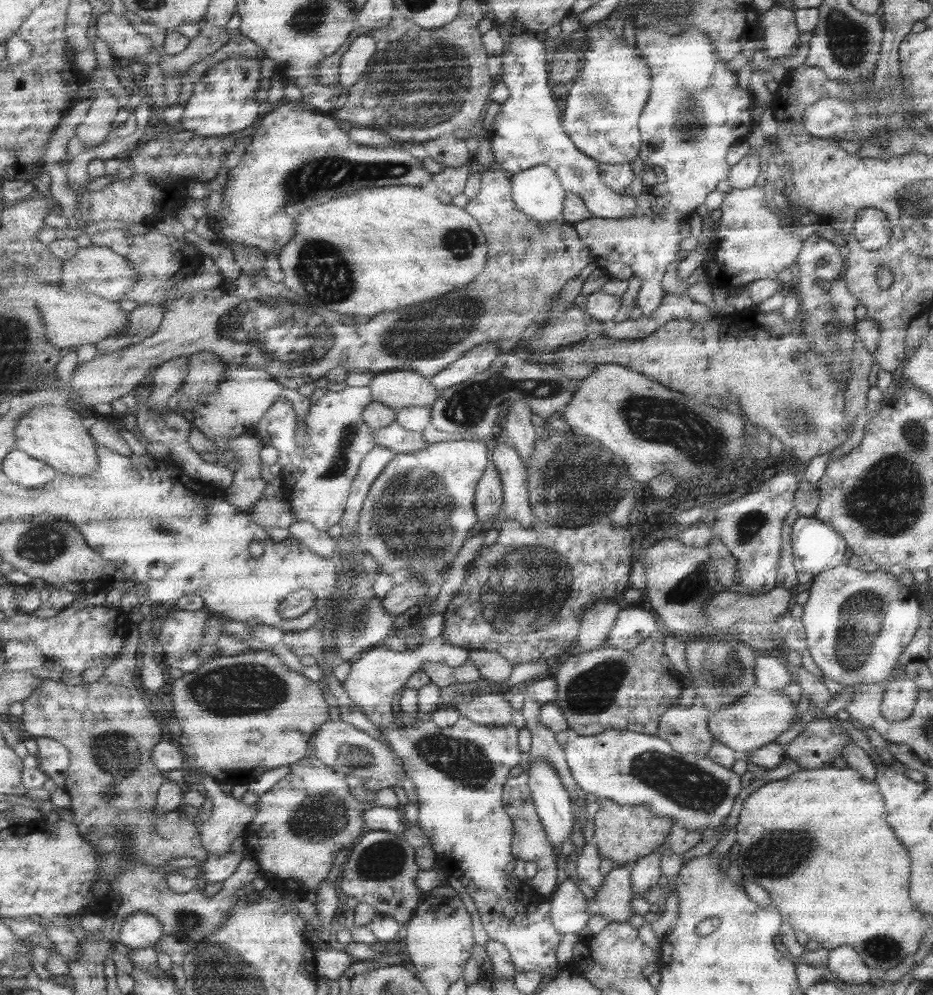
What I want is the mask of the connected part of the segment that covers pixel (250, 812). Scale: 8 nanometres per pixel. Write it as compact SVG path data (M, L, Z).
M201 772L203 780L201 781L205 786L207 797L210 800L210 805L214 810L204 814L204 821L200 820L201 835L203 836L203 843L205 849L209 854L216 856L226 856L233 852L235 842L245 834L245 830L249 824L258 816L258 804L248 805L242 801L236 800L234 796L229 795L222 789L222 782L212 776Z

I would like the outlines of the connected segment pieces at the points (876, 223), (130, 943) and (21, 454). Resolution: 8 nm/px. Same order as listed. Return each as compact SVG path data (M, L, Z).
M876 208L858 211L853 233L860 247L868 251L883 248L890 240L890 221L885 213Z
M137 912L125 920L118 941L130 948L130 952L158 947L165 938L163 922L148 912Z
M19 448L7 456L3 472L10 477L10 480L26 488L42 488L59 474L50 464L37 460Z

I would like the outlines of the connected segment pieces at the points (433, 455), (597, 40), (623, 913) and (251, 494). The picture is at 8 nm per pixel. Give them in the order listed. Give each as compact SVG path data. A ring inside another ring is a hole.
M449 440L441 441L433 444L429 444L424 450L415 452L414 454L399 454L394 461L384 470L374 483L372 492L370 492L368 500L366 500L366 508L363 508L360 517L359 524L359 536L363 540L364 548L370 552L376 560L382 565L380 573L391 574L398 584L405 583L407 580L419 577L423 581L426 581L429 586L434 584L444 584L442 578L444 578L444 570L448 568L448 564L454 564L458 558L463 546L468 540L468 534L470 530L478 524L478 511L476 510L476 499L477 499L477 488L480 482L481 476L485 473L485 469L488 467L488 458L491 458L488 454L488 446L480 440L469 441L469 440Z
M600 22L583 27L577 34L583 43L583 53L574 85L568 92L561 112L561 125L580 152L598 163L619 165L631 164L642 149L637 124L649 99L652 76L643 54L636 48L630 48L623 34L619 37L615 31L615 27L611 29L605 22Z
M614 866L606 874L599 890L595 890L593 899L587 899L587 914L595 914L608 918L608 922L628 923L633 912L630 908L633 899L632 885L630 882L630 867Z
M246 434L232 439L223 450L232 450L240 468L235 472L235 481L225 491L232 504L249 510L258 501L269 495L270 484L264 480L262 451L265 442L257 434Z

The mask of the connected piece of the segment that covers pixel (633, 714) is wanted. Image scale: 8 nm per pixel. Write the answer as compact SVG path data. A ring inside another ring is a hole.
M659 627L646 640L630 650L602 646L572 656L560 666L558 673L552 677L556 680L558 688L553 704L564 713L566 726L572 735L597 736L606 730L614 729L657 736L661 714L678 703L682 690L688 686L688 680L675 669L664 652L666 635L667 632Z

